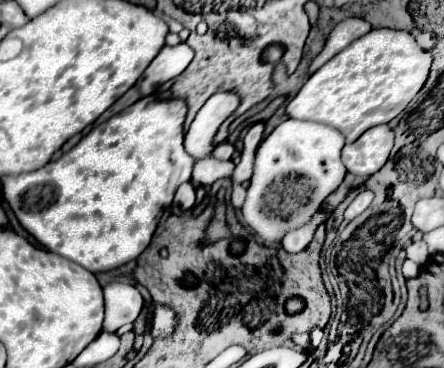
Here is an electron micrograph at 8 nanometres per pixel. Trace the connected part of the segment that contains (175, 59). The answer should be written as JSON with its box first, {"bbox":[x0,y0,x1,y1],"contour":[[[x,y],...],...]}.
{"bbox":[137,43,193,95],"contour":[[[179,43],[175,47],[165,45],[137,83],[141,95],[149,95],[157,85],[181,75],[191,63],[191,59],[193,49],[189,49],[185,43]]]}

